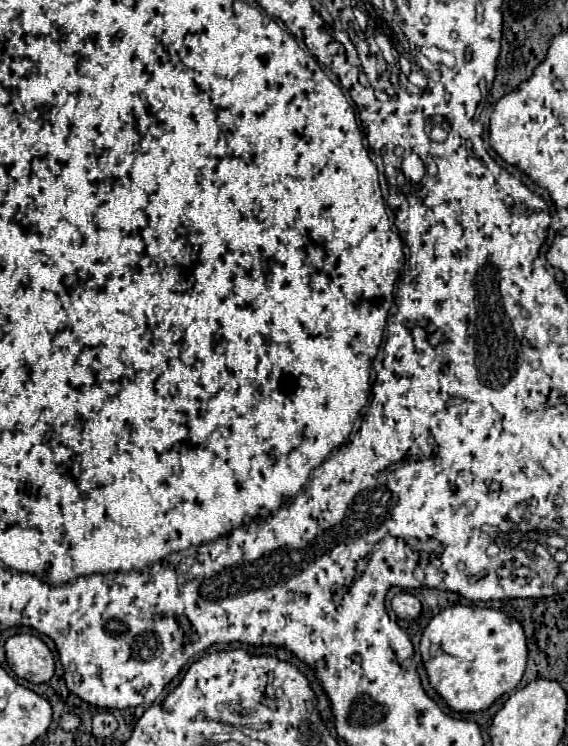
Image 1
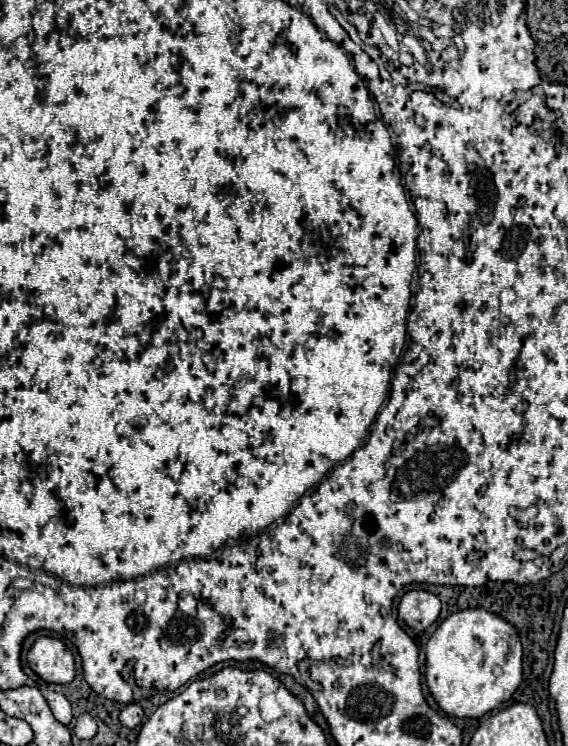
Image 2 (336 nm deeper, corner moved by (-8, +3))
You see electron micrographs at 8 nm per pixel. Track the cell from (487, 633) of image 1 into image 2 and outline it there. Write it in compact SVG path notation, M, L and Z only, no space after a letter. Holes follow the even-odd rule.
M481 607L449 615L429 637L425 653L427 687L449 717L481 717L509 701L521 683L523 647L517 629Z

